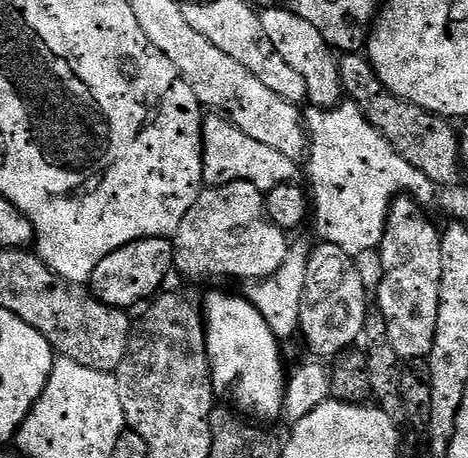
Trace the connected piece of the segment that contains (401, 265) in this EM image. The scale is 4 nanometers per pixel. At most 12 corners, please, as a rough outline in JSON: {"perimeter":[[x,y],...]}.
{"perimeter":[[411,195],[389,205],[374,299],[400,361],[427,360],[441,232]]}

